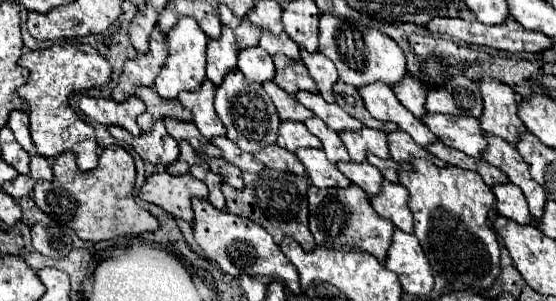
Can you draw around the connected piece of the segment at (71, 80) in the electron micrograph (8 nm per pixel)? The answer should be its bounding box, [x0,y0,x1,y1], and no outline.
[18,43,110,171]

